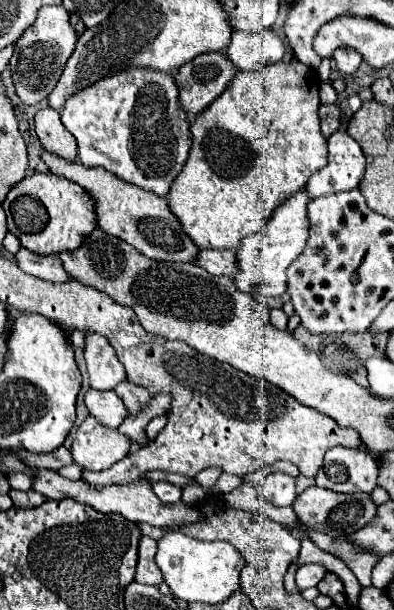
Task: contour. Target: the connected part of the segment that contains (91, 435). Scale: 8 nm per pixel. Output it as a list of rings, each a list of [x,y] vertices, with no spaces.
[[[94,417],[84,419],[70,449],[74,461],[88,471],[108,469],[126,457],[128,451],[130,441],[116,429],[100,425]]]

